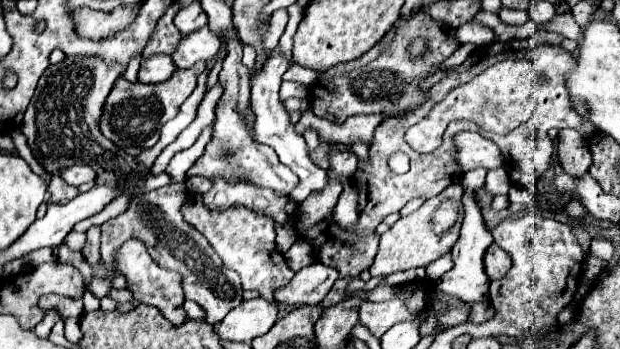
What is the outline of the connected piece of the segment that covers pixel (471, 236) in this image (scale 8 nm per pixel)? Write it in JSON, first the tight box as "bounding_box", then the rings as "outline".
{"bounding_box":[437,189,493,303],"outline":[[[463,189],[463,199],[461,201],[463,201],[463,207],[465,207],[465,217],[463,217],[463,223],[461,223],[459,239],[451,249],[455,267],[439,279],[437,287],[441,291],[445,291],[447,295],[459,297],[467,303],[477,303],[477,301],[485,301],[487,295],[489,295],[489,277],[485,275],[485,269],[483,269],[483,255],[485,255],[485,249],[493,243],[493,235],[485,227],[485,219],[481,215],[481,207],[475,199],[475,191]]]}

